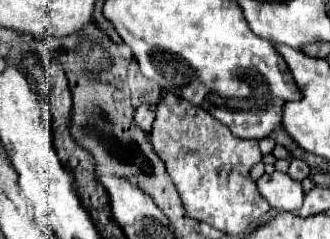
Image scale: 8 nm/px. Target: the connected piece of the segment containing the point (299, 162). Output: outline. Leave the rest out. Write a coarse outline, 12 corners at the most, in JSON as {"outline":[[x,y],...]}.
{"outline":[[293,157],[289,175],[295,181],[309,177],[309,165]]}

